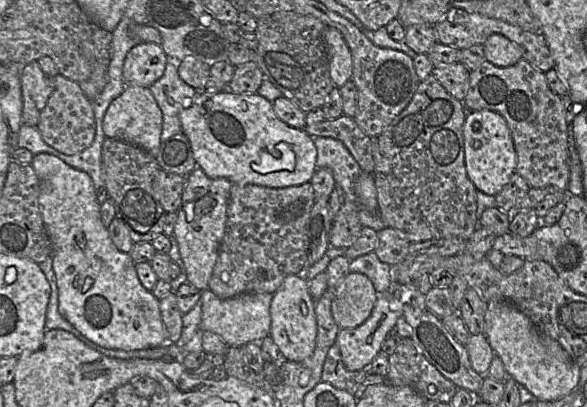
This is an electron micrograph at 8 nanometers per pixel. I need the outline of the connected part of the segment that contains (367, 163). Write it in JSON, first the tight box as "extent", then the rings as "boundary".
{"extent":[305,114,374,174],"boundary":[[[343,114],[335,120],[307,125],[305,131],[311,137],[331,137],[340,140],[362,171],[374,174],[373,138],[362,131],[353,117]]]}

